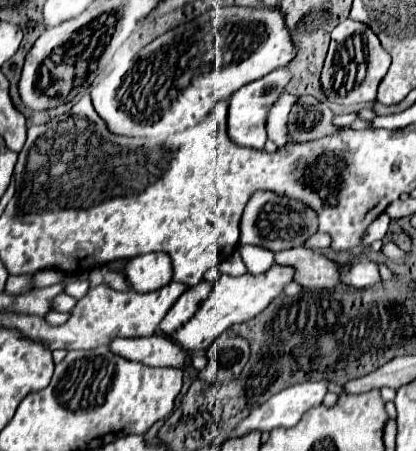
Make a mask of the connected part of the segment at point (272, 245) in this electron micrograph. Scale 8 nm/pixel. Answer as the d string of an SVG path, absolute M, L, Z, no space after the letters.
M256 191L250 197L240 221L240 245L260 245L270 251L282 251L290 247L300 247L310 235L316 233L316 229L316 213L304 203L290 197L280 197L272 191Z

